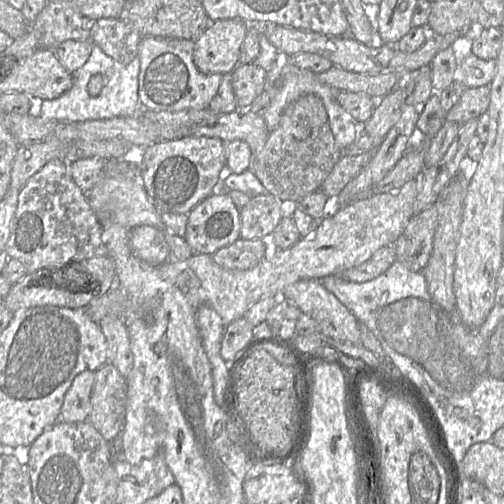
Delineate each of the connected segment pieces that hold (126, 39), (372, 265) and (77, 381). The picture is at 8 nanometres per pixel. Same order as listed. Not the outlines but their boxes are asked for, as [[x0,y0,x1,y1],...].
[[90,18,141,66],[329,244,397,283],[59,371,95,423]]

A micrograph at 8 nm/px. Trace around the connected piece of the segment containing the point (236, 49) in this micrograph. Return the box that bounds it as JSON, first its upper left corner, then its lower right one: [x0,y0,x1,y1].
[193,18,248,74]

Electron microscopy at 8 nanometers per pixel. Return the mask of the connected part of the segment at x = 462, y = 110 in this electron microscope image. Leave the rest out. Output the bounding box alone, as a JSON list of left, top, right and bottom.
[446,85,490,124]

